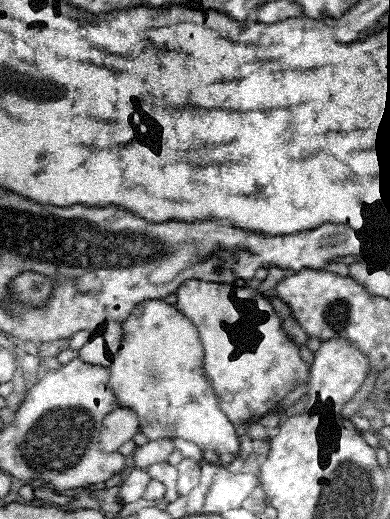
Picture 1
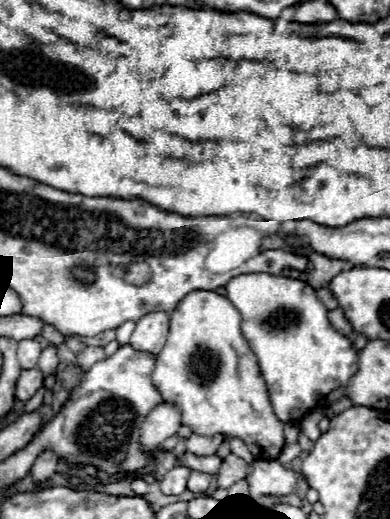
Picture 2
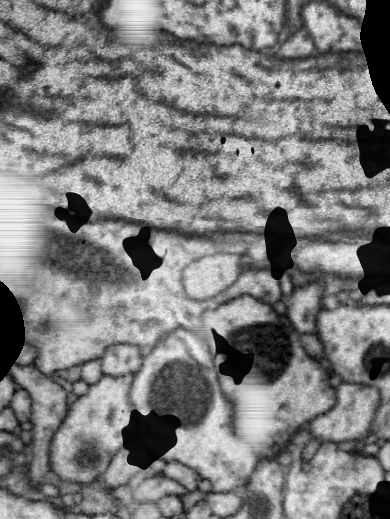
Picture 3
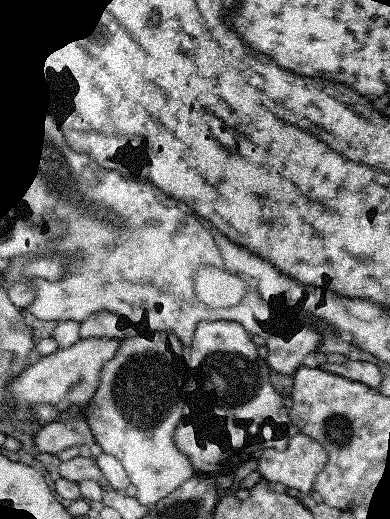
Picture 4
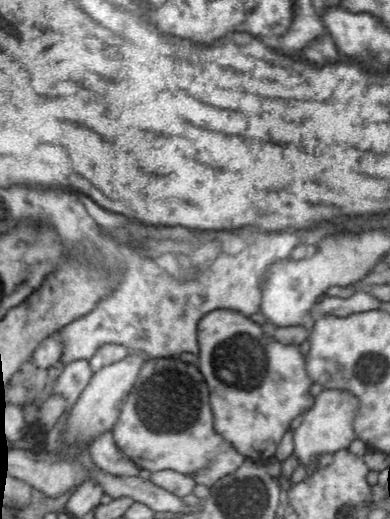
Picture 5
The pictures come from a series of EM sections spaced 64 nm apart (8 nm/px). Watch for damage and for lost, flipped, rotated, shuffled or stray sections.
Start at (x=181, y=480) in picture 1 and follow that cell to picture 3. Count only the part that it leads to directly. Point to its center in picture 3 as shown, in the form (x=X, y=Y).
(x=201, y=512)

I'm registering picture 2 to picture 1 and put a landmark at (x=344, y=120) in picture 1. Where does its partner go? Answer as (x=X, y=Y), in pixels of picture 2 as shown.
(x=374, y=120)

